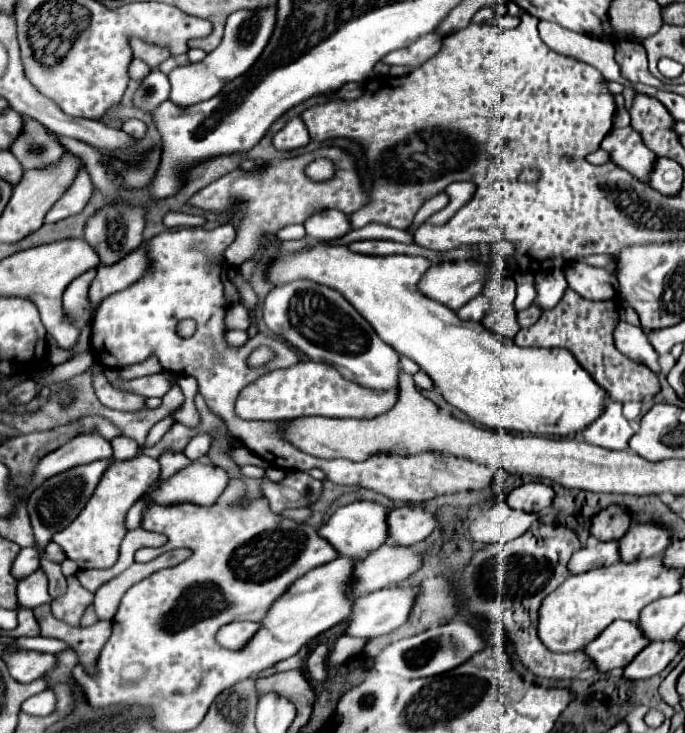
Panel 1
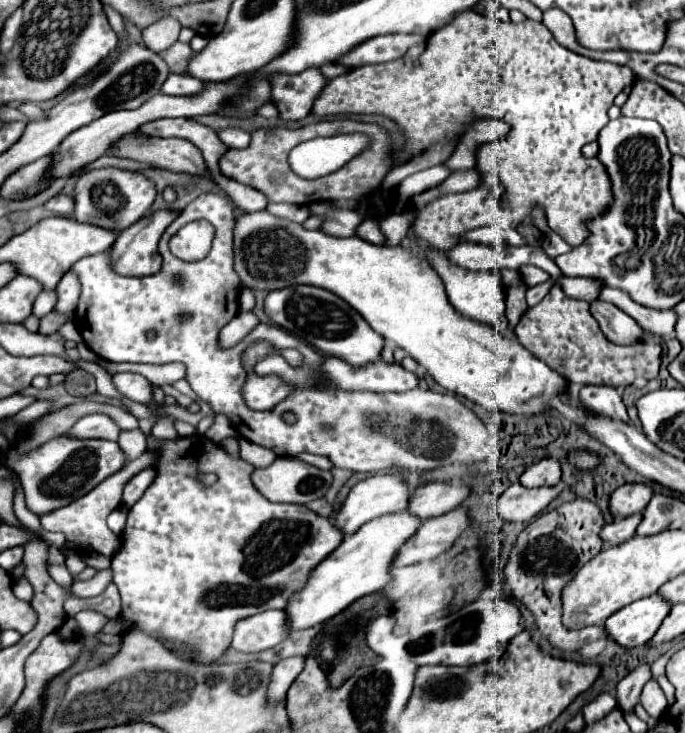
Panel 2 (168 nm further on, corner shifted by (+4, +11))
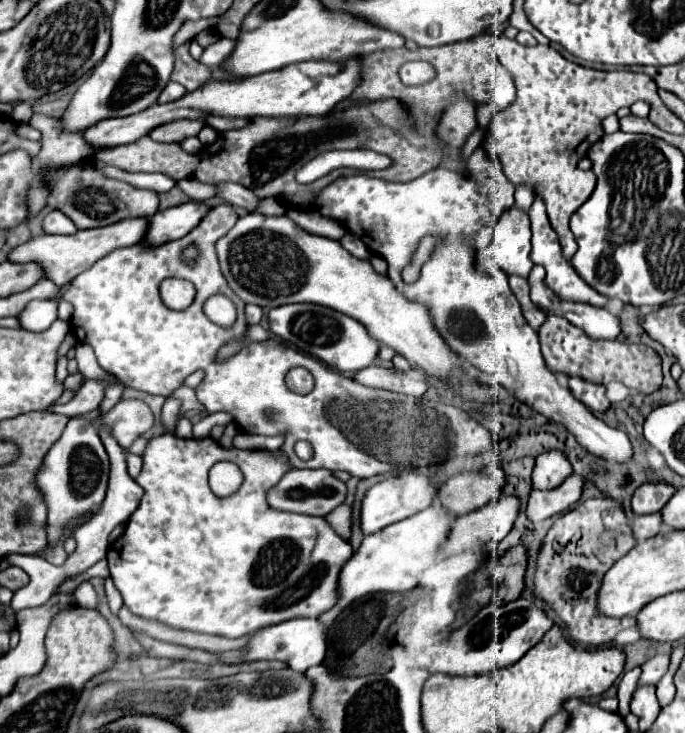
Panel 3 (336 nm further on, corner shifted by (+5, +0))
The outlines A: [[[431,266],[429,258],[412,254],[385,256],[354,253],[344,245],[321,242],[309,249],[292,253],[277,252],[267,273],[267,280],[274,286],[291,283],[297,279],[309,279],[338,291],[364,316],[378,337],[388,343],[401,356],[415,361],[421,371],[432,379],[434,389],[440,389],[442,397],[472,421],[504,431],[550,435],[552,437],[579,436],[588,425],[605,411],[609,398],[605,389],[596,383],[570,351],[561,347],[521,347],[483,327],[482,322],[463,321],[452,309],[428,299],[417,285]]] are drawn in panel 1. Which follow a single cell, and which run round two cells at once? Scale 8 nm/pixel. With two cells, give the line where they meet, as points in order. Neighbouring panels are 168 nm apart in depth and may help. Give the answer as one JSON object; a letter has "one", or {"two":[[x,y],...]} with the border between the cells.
{"A":"one"}

